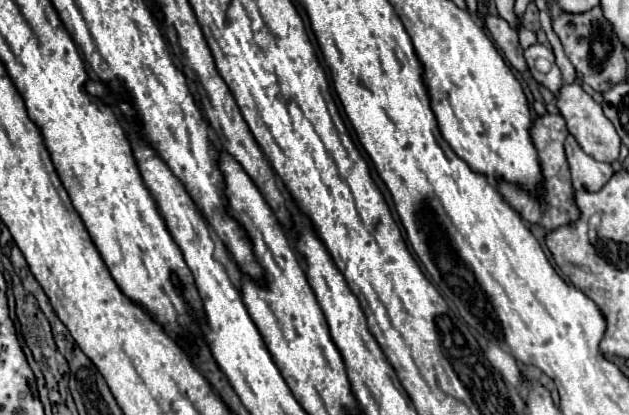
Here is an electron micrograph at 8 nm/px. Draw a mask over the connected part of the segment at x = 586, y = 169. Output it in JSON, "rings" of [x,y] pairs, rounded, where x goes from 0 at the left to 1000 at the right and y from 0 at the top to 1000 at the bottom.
{"rings":[[[905,325],[898,340],[898,369],[908,407],[911,451],[917,460],[952,460],[971,431],[975,402],[968,393],[940,383],[940,373],[933,373],[921,354],[911,325]]]}

